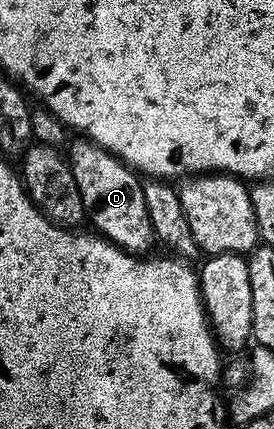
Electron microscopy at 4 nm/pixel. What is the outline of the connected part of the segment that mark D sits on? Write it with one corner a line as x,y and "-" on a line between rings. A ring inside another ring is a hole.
83,136
73,137
66,149
67,162
74,172
74,184
78,184
78,192
82,192
84,213
87,221
92,221
91,229
104,235
119,250
137,256
147,255
151,251
148,249
156,242
156,233
150,224
150,212
146,212
144,182
137,171
97,142

